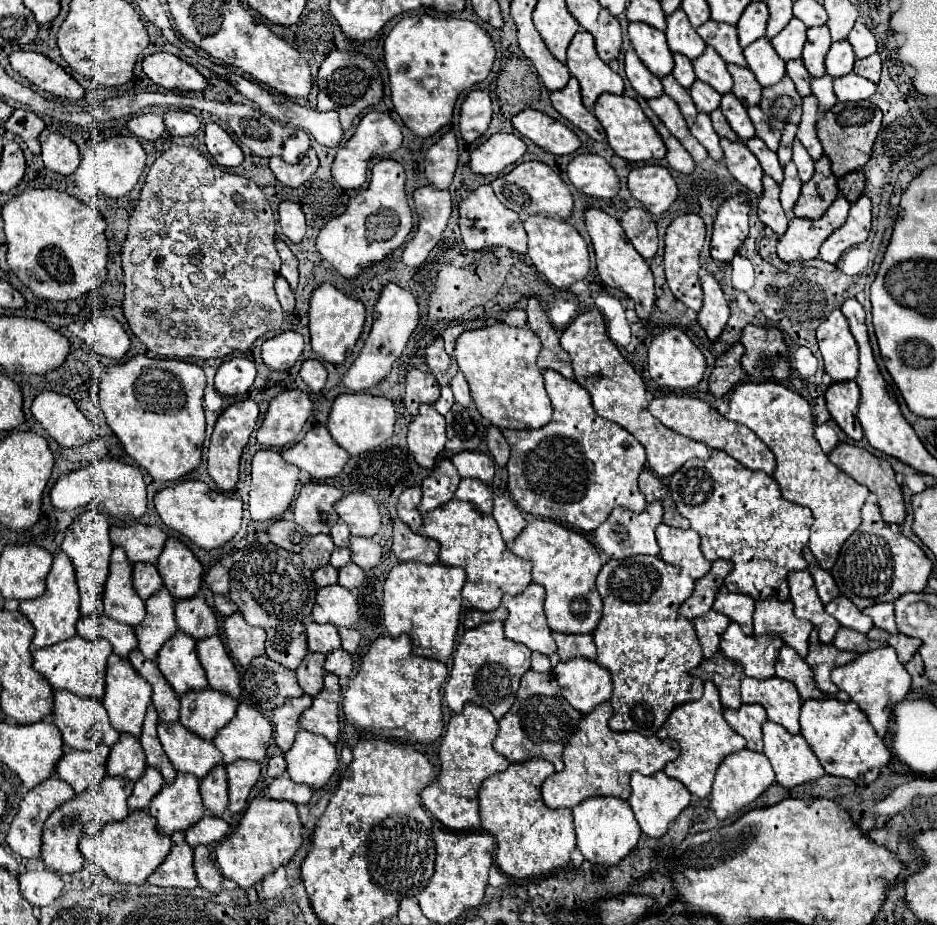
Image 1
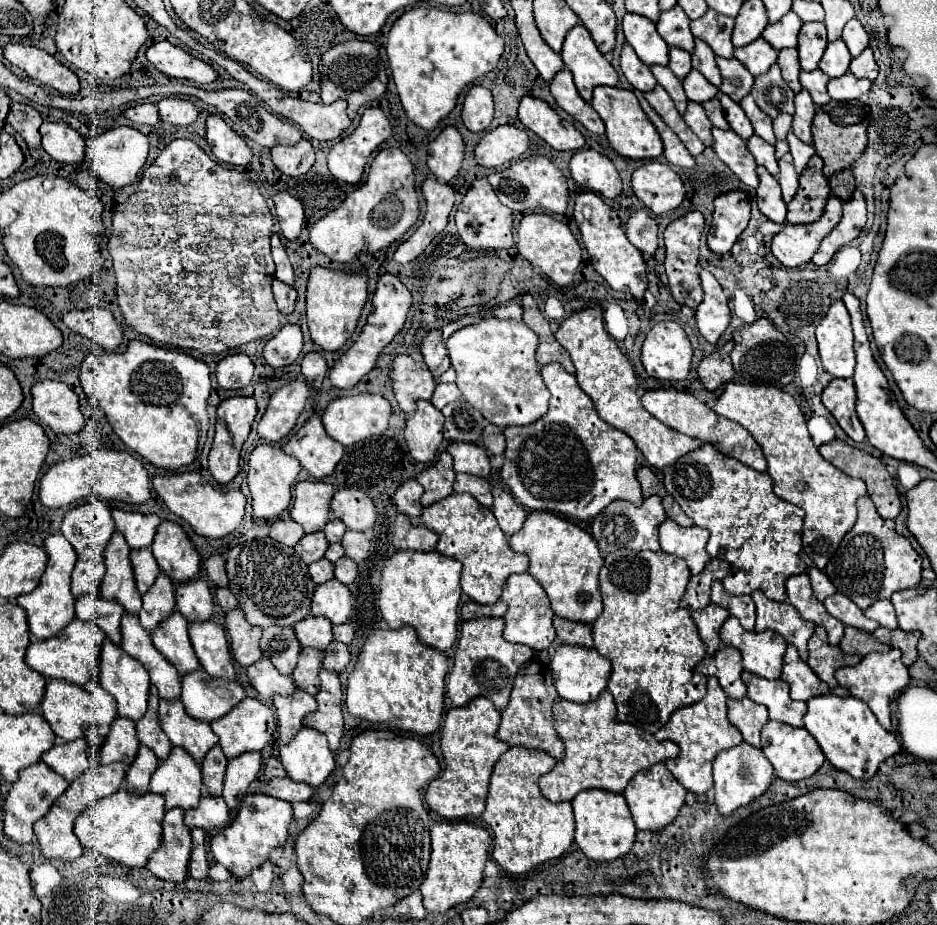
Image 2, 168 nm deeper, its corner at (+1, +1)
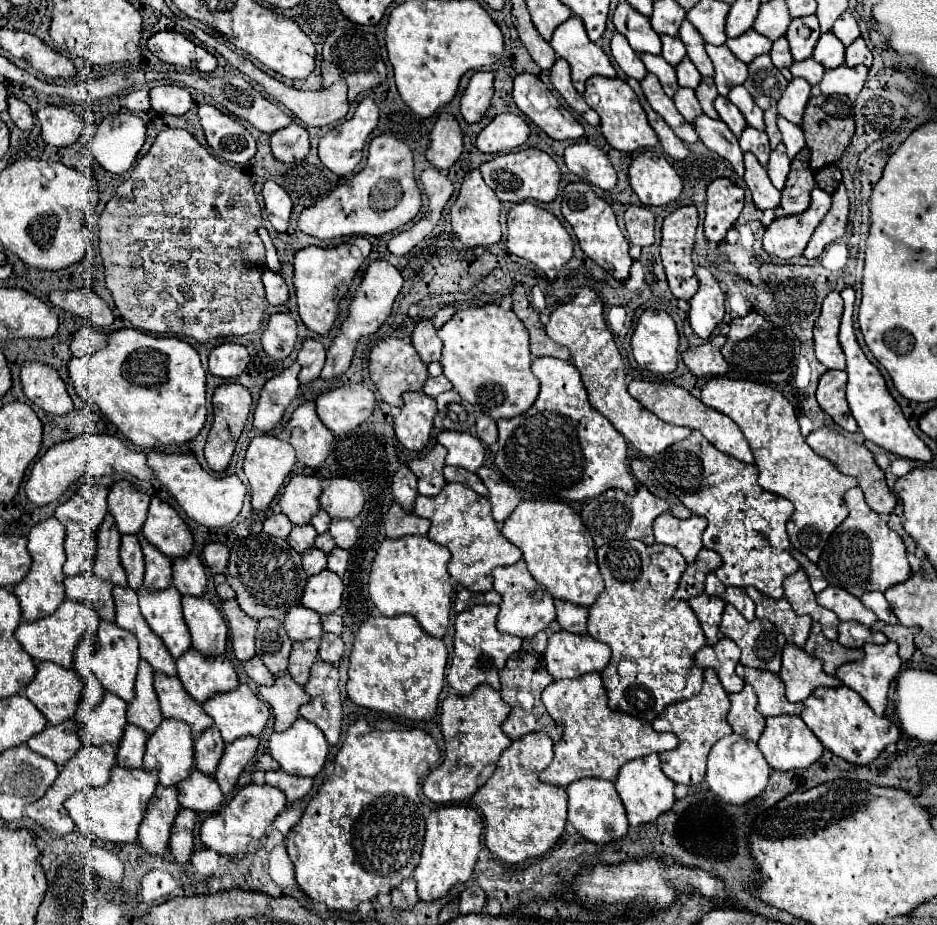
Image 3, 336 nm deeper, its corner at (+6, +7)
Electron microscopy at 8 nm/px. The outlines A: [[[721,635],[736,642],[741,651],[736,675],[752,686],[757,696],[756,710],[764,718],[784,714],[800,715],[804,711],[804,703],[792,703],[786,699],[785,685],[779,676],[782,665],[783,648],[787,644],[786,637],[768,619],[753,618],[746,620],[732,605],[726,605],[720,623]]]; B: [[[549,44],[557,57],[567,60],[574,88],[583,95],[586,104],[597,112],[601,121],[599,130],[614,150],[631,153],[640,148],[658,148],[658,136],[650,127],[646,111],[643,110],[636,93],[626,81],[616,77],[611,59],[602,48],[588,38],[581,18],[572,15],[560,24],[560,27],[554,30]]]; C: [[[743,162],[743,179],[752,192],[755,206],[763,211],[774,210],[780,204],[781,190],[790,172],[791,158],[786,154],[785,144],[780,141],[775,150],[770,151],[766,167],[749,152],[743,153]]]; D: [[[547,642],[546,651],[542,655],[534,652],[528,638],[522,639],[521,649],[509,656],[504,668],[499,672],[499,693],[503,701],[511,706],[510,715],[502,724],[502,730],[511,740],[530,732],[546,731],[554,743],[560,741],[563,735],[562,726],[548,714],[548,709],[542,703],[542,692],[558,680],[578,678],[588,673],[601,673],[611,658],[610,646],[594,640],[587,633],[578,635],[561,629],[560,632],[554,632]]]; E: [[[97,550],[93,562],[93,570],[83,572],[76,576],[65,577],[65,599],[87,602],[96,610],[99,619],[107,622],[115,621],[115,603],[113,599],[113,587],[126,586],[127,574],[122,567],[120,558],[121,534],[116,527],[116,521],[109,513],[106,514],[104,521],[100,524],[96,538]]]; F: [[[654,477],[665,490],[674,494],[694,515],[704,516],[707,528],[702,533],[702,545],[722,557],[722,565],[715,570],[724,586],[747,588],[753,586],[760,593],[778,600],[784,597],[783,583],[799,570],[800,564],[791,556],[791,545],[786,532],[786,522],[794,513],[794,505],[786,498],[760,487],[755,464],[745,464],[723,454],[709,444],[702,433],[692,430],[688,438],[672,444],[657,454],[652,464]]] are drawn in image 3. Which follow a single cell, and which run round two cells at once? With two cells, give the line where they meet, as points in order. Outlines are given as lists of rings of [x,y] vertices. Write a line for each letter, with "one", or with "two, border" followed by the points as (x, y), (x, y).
A: two, border (738, 663), (758, 668), (778, 673)
B: two, border (615, 77), (598, 74), (592, 75), (584, 84), (583, 95)
C: two, border (765, 167), (771, 183), (780, 191)
D: two, border (543, 654), (546, 669), (555, 680)
E: two, border (93, 570), (97, 577), (101, 577), (113, 586)
F: one

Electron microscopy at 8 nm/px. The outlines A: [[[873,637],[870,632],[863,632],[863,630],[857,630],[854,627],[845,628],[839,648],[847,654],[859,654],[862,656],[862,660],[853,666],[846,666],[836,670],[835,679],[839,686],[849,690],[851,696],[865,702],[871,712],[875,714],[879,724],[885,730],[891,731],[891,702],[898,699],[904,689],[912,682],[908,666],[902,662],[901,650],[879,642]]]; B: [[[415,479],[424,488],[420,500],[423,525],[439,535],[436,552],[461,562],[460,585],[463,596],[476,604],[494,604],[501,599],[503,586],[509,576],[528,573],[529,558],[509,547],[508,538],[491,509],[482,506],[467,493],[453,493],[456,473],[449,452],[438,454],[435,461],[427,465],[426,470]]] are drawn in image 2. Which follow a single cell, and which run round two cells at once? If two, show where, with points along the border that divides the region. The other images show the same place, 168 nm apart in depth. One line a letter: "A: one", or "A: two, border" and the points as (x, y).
A: two, border (892, 649), (885, 652), (873, 651), (862, 656)
B: two, border (453, 493), (437, 500), (422, 508)

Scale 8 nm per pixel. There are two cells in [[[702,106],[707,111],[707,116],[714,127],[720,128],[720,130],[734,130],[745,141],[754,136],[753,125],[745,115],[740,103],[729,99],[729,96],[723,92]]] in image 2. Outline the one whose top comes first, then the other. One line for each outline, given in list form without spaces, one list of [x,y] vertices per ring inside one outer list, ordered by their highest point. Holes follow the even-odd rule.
[[[723,92],[718,94],[718,99],[730,129],[734,130],[745,141],[754,136],[753,125],[751,125],[751,121],[745,115],[740,103],[729,99],[729,96],[723,94]]]
[[[718,97],[712,98],[712,100],[705,102],[702,106],[704,106],[707,111],[707,116],[711,121],[711,125],[720,128],[720,130],[730,129]]]

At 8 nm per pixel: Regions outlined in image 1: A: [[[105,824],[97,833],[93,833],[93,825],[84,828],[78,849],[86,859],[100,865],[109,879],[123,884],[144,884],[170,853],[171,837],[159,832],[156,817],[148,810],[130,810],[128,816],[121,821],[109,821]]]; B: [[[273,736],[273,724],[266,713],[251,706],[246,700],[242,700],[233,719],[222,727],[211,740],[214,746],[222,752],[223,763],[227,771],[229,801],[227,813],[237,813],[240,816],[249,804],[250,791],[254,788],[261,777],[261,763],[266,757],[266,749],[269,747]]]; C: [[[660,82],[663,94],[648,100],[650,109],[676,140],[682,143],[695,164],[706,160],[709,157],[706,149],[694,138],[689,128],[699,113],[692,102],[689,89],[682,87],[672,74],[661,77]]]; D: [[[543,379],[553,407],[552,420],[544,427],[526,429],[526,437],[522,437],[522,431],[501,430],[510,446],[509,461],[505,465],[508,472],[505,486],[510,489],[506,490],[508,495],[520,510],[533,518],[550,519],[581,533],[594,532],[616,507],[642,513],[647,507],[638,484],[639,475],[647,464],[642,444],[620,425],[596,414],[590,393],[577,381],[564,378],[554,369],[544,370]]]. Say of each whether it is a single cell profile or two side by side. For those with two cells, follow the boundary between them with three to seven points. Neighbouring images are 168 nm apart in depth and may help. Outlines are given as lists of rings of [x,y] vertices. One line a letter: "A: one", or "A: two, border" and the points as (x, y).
A: one
B: two, border (259, 762), (251, 759), (238, 759), (230, 762), (227, 766)
C: two, border (663, 94), (666, 94), (677, 105), (681, 115), (689, 125)
D: one

